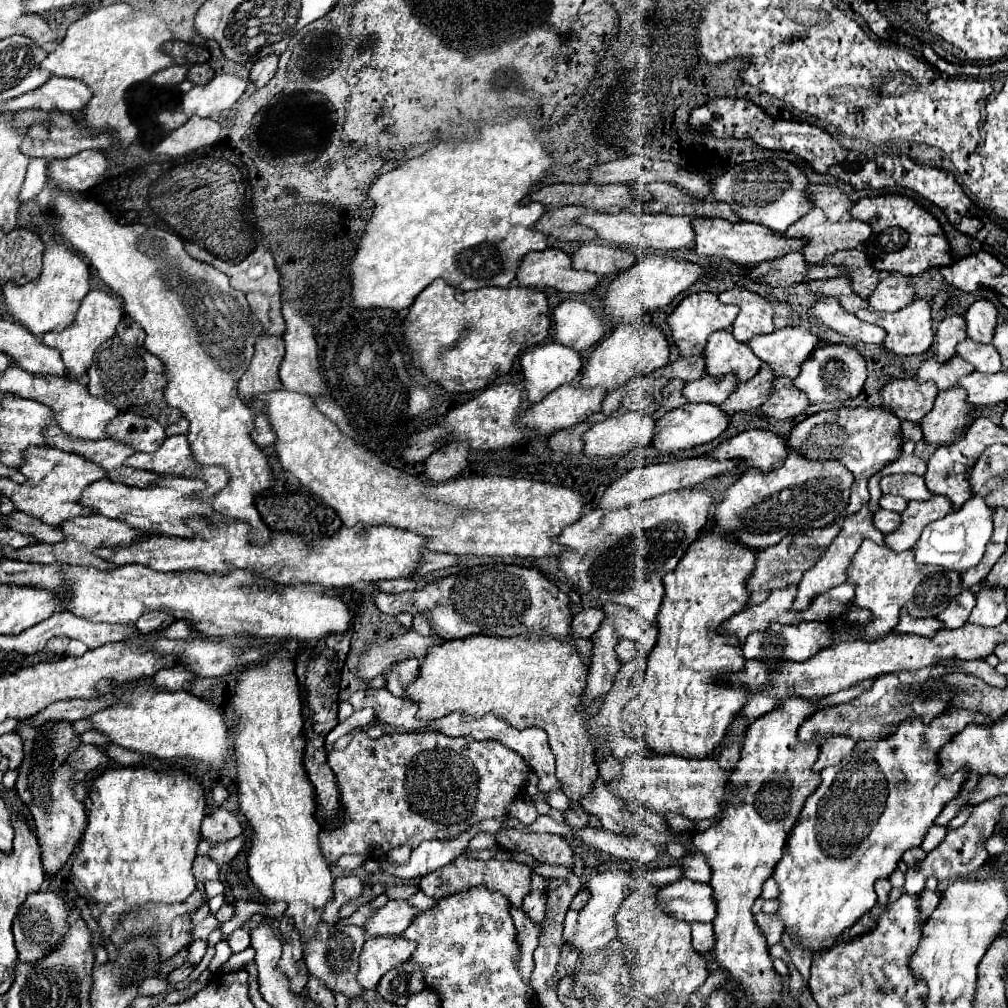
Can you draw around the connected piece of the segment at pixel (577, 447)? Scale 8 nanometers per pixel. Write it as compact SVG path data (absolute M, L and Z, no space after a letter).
M577 423L573 427L555 431L549 439L547 445L551 451L563 451L567 455L577 455L583 451L583 441L581 441L581 433L585 433L585 429L589 429L589 423Z

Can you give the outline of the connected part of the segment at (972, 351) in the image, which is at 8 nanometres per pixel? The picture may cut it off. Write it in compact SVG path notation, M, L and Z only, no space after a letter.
M961 341L957 345L957 355L969 361L979 373L999 373L1001 371L1001 355L993 345L981 345L975 341Z

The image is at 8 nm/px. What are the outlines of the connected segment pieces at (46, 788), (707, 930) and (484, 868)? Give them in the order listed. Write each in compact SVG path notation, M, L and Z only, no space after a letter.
M21 721L17 733L25 741L25 759L19 767L19 779L15 789L35 819L39 847L43 851L41 861L43 861L45 873L49 877L55 877L65 867L69 855L73 853L75 845L79 843L87 827L85 807L75 799L73 789L69 789L69 781L73 779L75 769L67 765L69 753L77 749L81 741L79 741L79 735L73 731L71 723L67 721L41 725L41 729L33 729L29 721Z
M693 923L691 925L691 935L693 935L693 949L701 955L709 953L713 943L715 943L715 933L711 923Z
M461 855L453 863L437 869L435 873L425 875L419 881L419 887L429 897L451 897L451 895L467 891L467 889L471 889L475 885L483 885L483 887L487 887L491 891L499 891L501 895L505 895L513 907L521 907L523 897L529 895L529 891L531 891L531 875L533 875L531 867L527 867L525 863L495 861L495 859L475 861L475 859L467 859L467 857Z

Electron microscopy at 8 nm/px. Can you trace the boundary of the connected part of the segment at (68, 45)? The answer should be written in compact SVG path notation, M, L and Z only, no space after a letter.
M115 3L87 13L75 21L65 39L41 61L41 69L51 75L79 79L89 85L93 97L85 105L83 119L93 131L113 131L123 147L131 145L137 137L137 127L131 123L125 103L125 93L131 85L149 79L155 71L171 65L171 57L163 53L163 43L171 41L173 33L161 17L147 11L133 9L127 3Z

